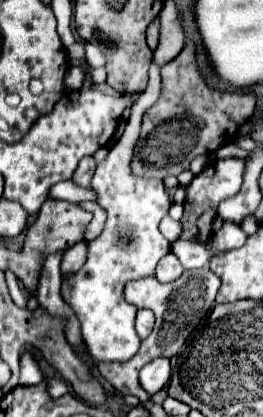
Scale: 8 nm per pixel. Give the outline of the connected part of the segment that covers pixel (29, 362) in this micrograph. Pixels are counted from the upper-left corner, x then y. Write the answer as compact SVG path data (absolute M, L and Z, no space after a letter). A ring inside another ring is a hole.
M26 352L21 357L21 375L19 375L19 385L35 385L44 380L44 374L39 371L35 359Z

